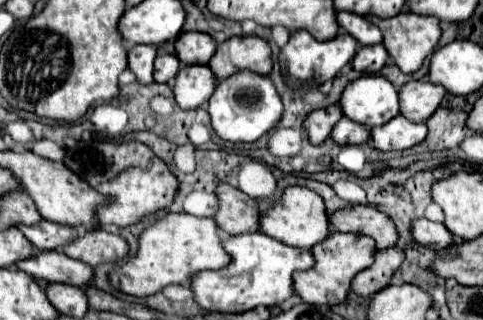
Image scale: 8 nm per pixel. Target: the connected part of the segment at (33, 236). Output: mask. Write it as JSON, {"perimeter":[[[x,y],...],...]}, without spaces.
{"perimeter":[[[41,219],[35,225],[17,225],[17,227],[35,245],[37,251],[59,249],[59,245],[65,245],[67,241],[73,241],[77,237],[75,227],[47,219]]]}

